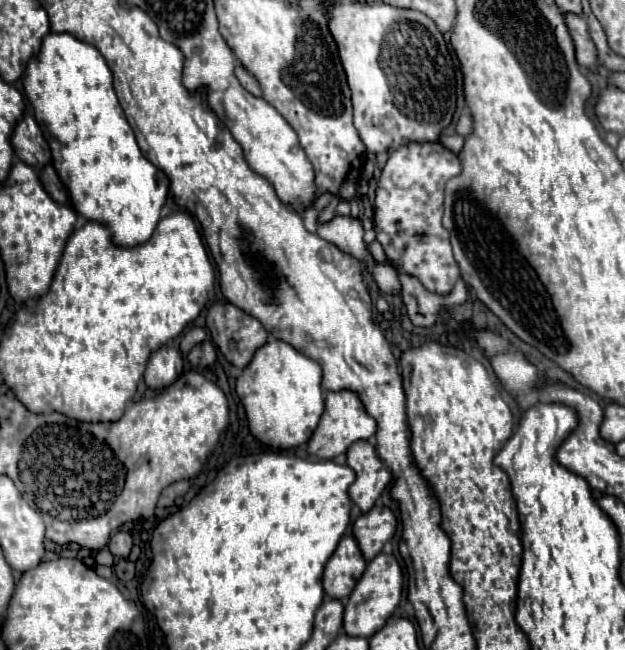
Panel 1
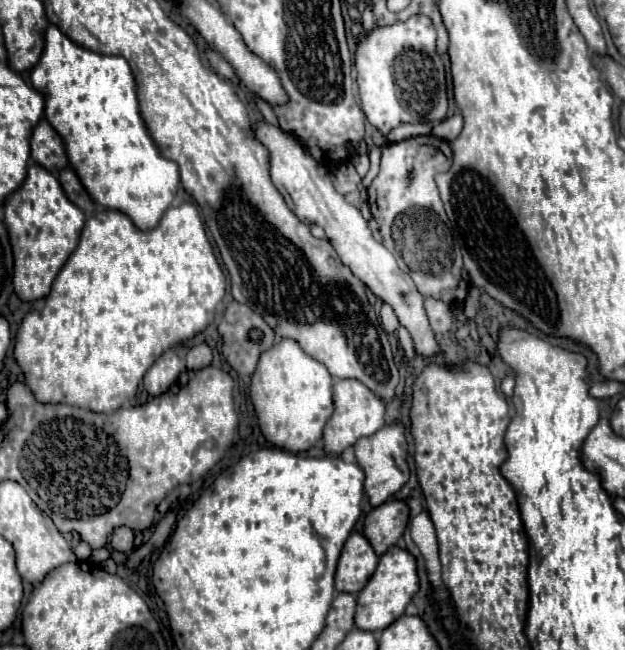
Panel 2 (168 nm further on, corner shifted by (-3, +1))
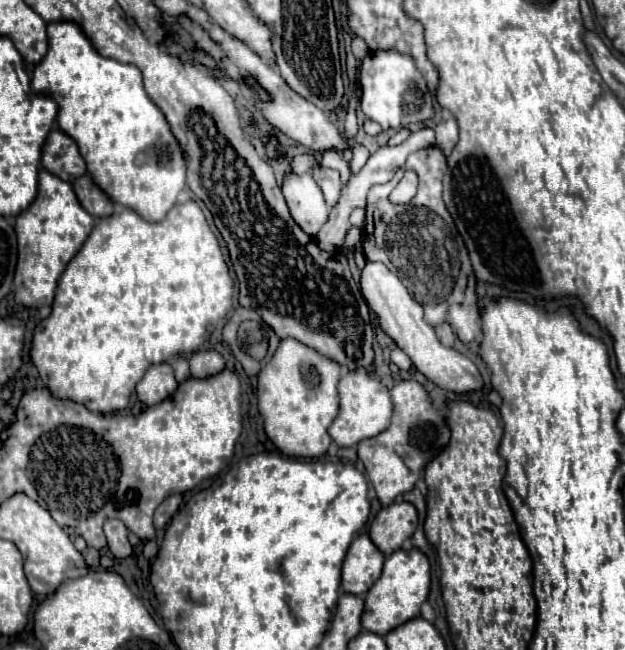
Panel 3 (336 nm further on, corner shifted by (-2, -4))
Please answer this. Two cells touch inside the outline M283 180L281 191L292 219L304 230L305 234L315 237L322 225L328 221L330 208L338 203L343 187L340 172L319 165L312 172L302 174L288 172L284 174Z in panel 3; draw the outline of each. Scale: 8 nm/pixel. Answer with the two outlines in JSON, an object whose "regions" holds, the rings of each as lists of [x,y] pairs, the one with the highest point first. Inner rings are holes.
{"regions":[[[[319,165],[312,170],[312,173],[314,180],[316,180],[318,186],[322,189],[326,205],[328,205],[329,208],[336,205],[343,187],[340,172]]],[[[312,172],[284,174],[281,191],[292,219],[308,236],[315,237],[328,221],[331,209]]]]}

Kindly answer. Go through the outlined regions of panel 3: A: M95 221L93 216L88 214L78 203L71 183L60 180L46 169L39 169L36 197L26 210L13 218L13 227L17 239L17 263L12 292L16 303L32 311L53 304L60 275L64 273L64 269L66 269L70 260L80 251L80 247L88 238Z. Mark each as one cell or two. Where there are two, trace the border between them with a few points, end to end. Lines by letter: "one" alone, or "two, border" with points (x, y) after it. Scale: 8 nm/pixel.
A: one

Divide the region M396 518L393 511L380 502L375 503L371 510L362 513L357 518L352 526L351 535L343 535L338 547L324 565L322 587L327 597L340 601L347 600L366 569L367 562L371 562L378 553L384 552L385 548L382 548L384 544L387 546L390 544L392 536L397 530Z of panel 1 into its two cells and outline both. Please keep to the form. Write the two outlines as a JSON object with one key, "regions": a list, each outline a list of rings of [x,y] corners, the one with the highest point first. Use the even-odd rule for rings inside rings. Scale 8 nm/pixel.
{"regions":[[[[377,502],[371,510],[362,513],[362,515],[357,518],[356,522],[354,522],[351,535],[353,535],[353,538],[358,544],[360,552],[362,552],[362,557],[364,557],[366,562],[371,562],[378,553],[384,552],[385,548],[382,548],[384,544],[387,546],[390,544],[392,536],[394,536],[397,530],[396,518],[390,508],[386,508],[382,503]]],[[[343,535],[324,565],[322,587],[325,595],[340,601],[347,600],[366,566],[353,535]]]]}

